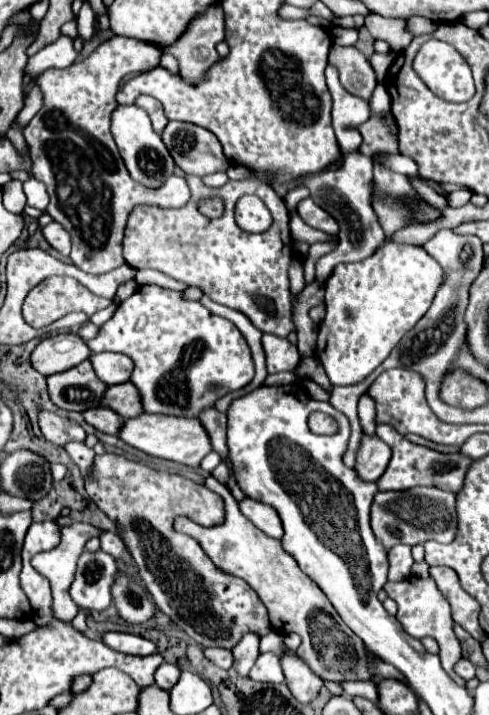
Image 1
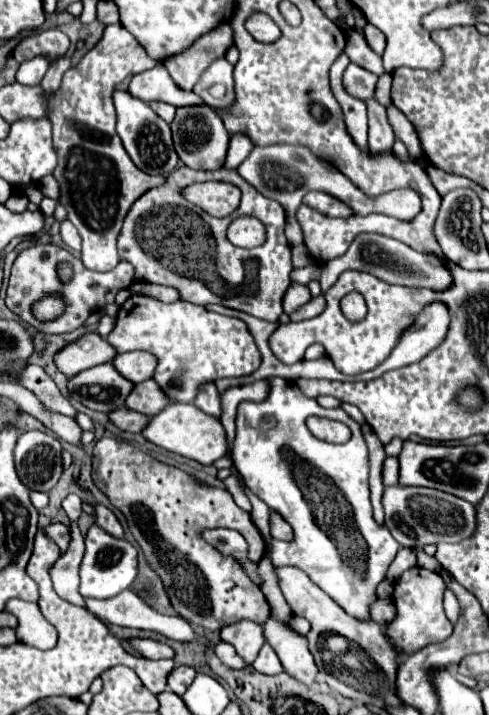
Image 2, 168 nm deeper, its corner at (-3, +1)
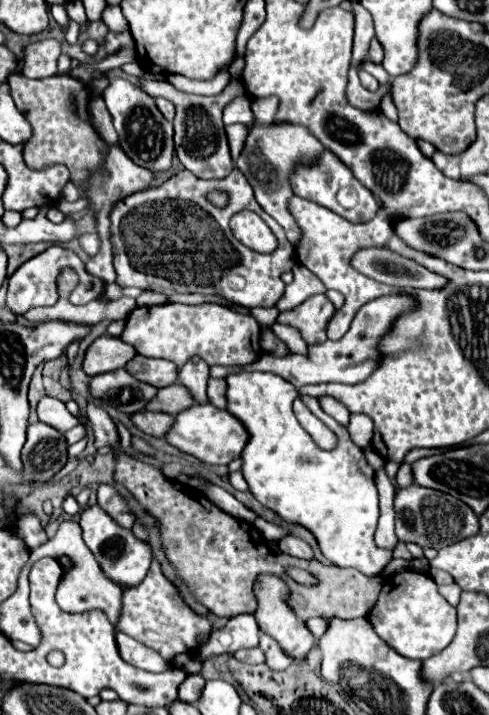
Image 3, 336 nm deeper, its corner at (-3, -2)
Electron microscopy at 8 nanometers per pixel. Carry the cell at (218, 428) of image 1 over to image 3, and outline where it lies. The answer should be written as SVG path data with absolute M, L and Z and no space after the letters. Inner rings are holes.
M194 357L190 359L180 375L178 375L178 381L190 391L192 399L200 405L206 405L208 403L208 397L206 397L206 385L208 385L208 379L210 379L210 373L208 373L208 365L200 359L200 357Z

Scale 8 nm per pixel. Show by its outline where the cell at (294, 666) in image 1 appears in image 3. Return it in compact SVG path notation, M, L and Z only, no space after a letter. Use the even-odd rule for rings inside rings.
M260 575L258 583L256 583L256 597L258 597L258 609L254 613L258 627L270 635L272 639L276 639L276 643L280 643L282 651L288 653L296 663L306 661L306 655L310 653L310 649L314 647L314 637L312 633L306 629L304 621L300 621L294 611L286 605L286 595L288 595L288 587L284 585L284 581L276 575Z

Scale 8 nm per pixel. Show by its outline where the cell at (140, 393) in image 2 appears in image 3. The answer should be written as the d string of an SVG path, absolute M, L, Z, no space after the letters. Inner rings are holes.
M174 383L174 385L158 389L156 399L150 399L146 411L160 411L160 413L168 413L168 415L178 415L180 411L188 409L190 405L194 405L194 399L186 391L186 387L182 387L180 383Z

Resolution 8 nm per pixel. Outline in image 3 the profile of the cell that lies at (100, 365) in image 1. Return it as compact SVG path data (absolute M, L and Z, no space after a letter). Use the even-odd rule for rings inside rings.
M136 355L128 365L126 371L144 383L152 383L154 387L172 385L178 377L176 365L166 359L150 359Z

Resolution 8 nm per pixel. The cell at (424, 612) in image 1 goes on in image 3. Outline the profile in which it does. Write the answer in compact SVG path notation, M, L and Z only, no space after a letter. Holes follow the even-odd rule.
M402 571L384 581L382 593L368 615L368 621L374 625L374 631L384 639L392 649L408 659L424 661L438 651L442 651L456 633L456 609L438 593L434 579L420 571Z

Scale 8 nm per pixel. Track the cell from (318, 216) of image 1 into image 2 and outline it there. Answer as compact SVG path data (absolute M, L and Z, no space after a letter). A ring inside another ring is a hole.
M308 192L304 196L304 204L310 208L316 208L318 212L324 212L326 216L338 216L338 218L350 218L354 216L354 210L340 202L338 198L326 194L326 192Z

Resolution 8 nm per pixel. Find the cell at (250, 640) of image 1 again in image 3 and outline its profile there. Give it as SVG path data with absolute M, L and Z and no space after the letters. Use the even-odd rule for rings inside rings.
M236 615L228 619L228 623L210 635L208 645L198 651L200 659L220 655L220 653L234 653L238 649L250 649L258 645L260 629L254 615Z

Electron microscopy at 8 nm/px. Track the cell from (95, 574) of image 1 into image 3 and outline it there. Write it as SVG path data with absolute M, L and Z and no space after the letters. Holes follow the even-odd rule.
M98 505L82 511L80 527L82 527L84 543L94 553L104 575L108 575L108 579L112 579L112 583L116 583L120 589L128 589L128 587L136 587L136 583L140 583L144 579L144 575L148 573L148 567L152 563L152 555L150 555L148 545L144 541L136 539L132 531L124 531L120 525L116 525L110 519L110 515L104 515L104 509Z

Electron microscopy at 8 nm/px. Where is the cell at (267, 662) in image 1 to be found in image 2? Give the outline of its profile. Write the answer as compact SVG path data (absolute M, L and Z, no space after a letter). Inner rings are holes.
M268 642L262 646L262 650L258 652L258 656L256 656L256 660L254 660L252 666L260 674L278 674L280 670L284 670L282 664L280 664L280 660L278 660L278 656L276 656L276 652L272 650L272 646Z

